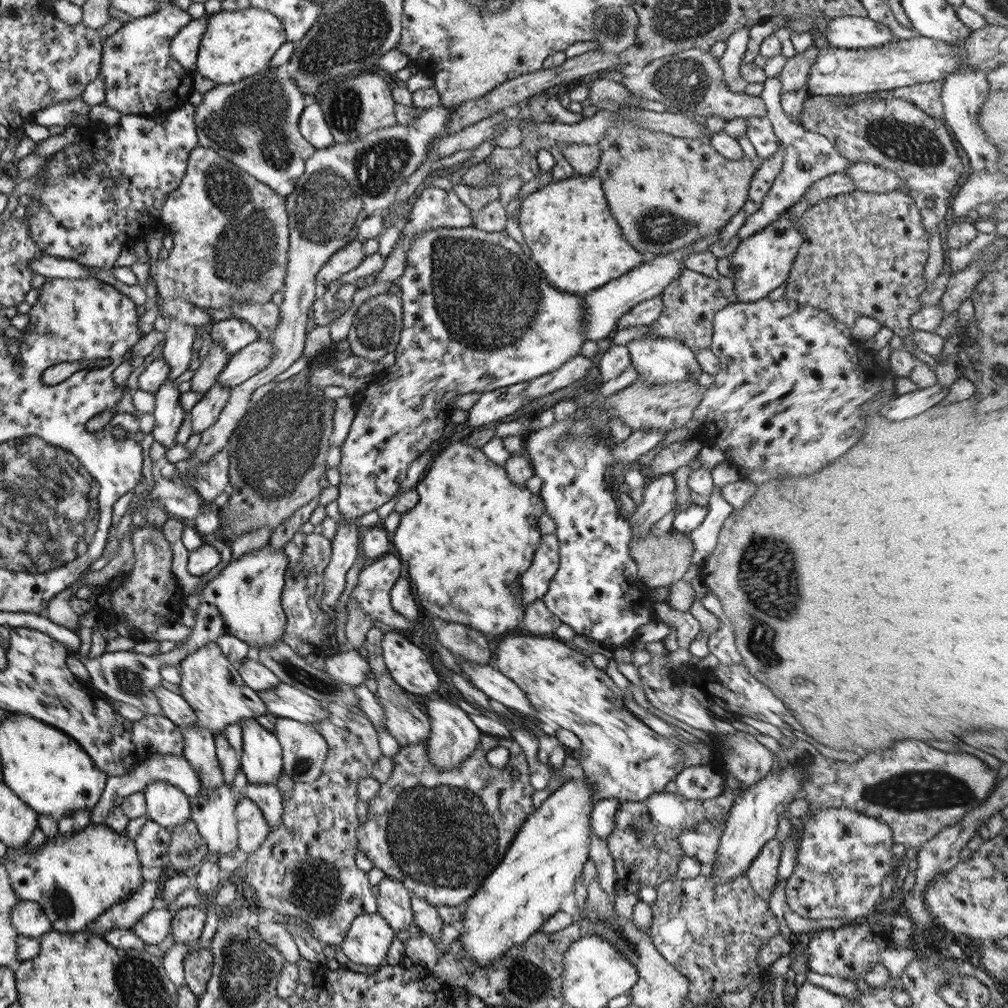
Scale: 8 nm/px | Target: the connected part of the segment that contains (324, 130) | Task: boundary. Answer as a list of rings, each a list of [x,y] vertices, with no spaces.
[[[317,103],[305,105],[298,118],[298,131],[316,149],[327,148],[335,143]]]

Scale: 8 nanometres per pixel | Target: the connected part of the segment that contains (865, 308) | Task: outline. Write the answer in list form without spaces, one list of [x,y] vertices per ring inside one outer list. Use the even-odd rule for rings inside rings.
[[[855,189],[813,203],[798,218],[798,224],[802,226],[803,239],[786,278],[782,298],[824,311],[849,329],[857,318],[875,318],[893,335],[908,339],[913,332],[909,320],[922,308],[919,294],[929,286],[923,281],[922,268],[927,260],[930,235],[922,225],[913,199],[902,189],[882,193]]]

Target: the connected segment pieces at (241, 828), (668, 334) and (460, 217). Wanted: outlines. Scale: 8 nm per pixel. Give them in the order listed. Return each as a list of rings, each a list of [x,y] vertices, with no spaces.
[[[247,798],[235,805],[237,842],[236,847],[246,855],[255,851],[269,834],[269,827],[261,816],[259,806]]]
[[[681,269],[677,278],[668,282],[659,295],[663,303],[661,314],[649,326],[649,332],[645,336],[681,341],[694,353],[708,348],[711,343],[713,316],[729,304],[719,292],[717,281],[700,272]]]
[[[426,185],[411,206],[402,227],[404,250],[418,234],[432,228],[463,228],[472,224],[470,210],[454,195],[454,191]]]

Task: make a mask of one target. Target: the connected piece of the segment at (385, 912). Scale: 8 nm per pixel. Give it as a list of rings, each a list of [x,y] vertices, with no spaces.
[[[384,876],[378,883],[378,894],[376,895],[376,910],[383,918],[383,921],[393,930],[393,933],[405,931],[413,919],[413,913],[410,909],[411,893],[400,883]]]

